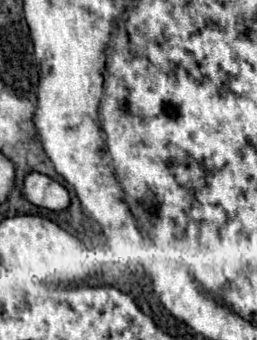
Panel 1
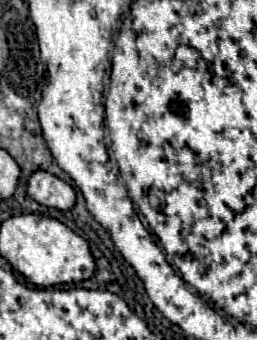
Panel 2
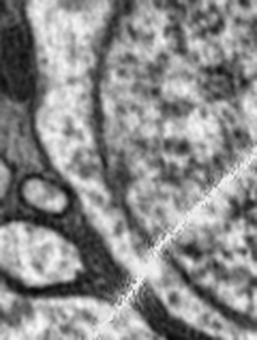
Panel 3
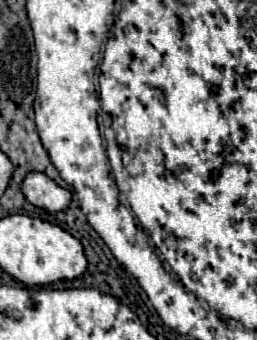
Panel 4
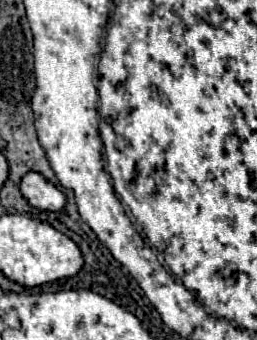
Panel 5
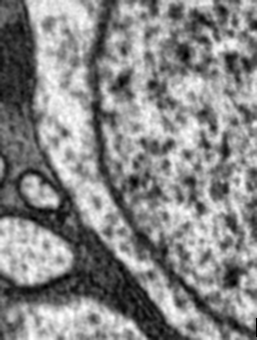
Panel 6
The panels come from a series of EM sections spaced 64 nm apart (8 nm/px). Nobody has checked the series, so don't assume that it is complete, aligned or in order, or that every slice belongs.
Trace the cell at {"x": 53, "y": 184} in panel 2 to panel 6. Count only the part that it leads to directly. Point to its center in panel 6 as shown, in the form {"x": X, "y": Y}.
{"x": 34, "y": 189}

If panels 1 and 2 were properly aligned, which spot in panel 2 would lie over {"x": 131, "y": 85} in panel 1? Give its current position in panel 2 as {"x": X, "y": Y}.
{"x": 138, "y": 84}

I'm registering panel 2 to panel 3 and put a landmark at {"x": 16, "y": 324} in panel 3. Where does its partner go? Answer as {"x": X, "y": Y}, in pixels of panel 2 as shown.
{"x": 20, "y": 320}

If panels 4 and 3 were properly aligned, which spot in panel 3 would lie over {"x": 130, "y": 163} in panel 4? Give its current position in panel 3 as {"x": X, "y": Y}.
{"x": 126, "y": 167}

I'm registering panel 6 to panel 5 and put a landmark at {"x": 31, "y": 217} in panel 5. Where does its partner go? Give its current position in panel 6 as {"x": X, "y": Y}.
{"x": 31, "y": 217}

